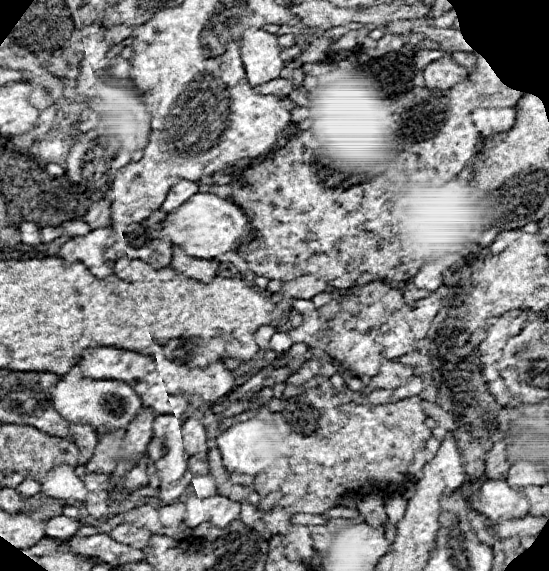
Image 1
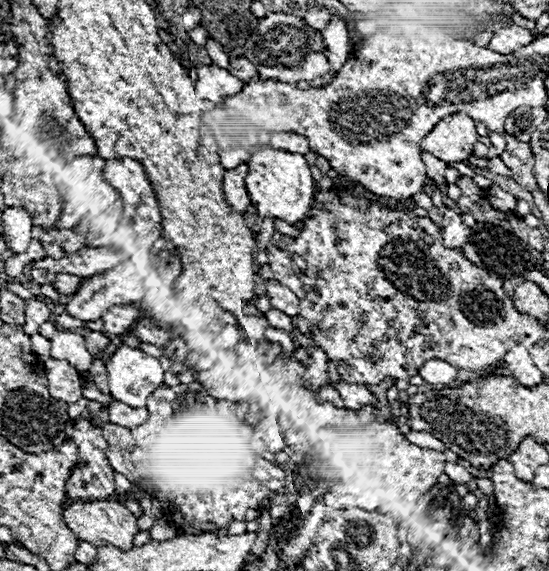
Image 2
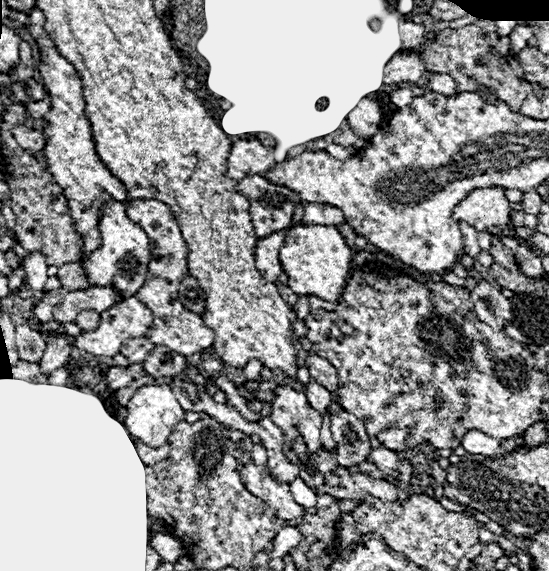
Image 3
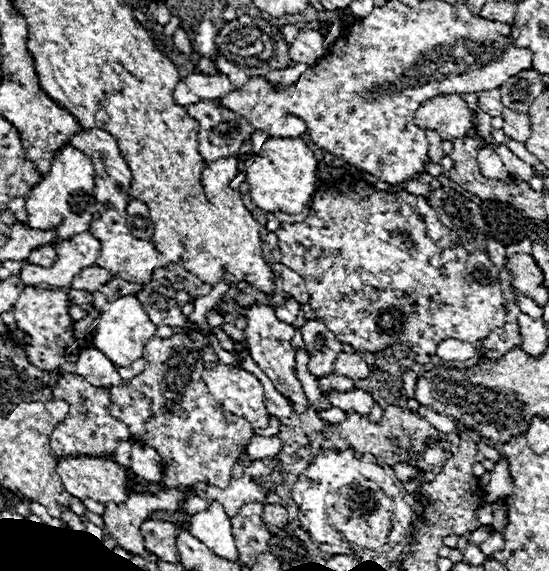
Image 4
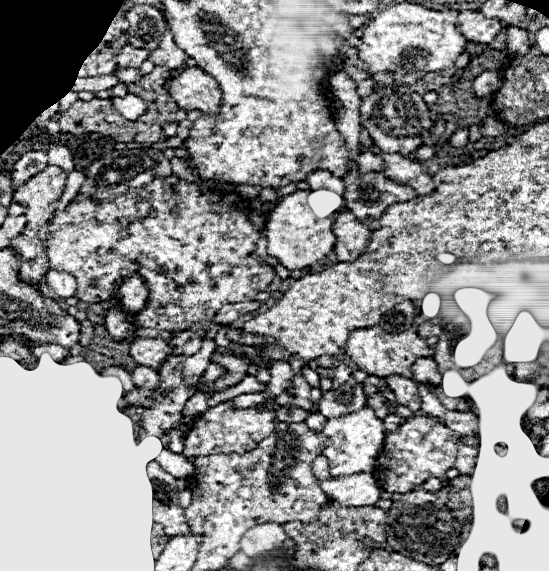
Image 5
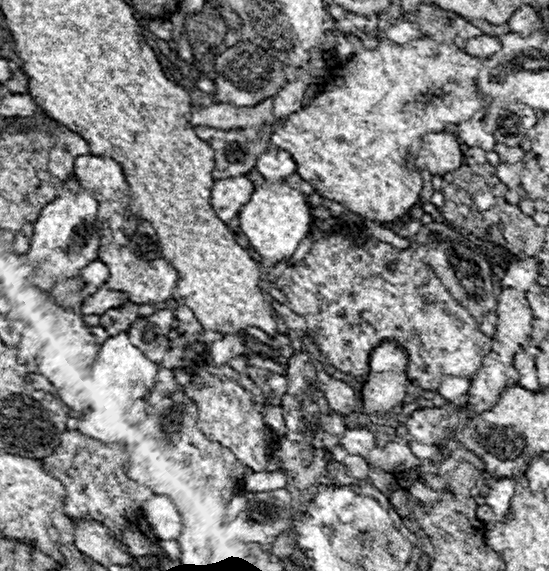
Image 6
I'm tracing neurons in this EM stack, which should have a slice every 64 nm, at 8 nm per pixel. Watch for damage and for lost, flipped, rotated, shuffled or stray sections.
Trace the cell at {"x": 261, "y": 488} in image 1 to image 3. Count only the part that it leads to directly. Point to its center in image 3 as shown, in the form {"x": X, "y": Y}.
{"x": 147, "y": 455}

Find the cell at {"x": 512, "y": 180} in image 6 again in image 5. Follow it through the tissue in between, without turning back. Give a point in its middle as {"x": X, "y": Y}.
{"x": 127, "y": 76}

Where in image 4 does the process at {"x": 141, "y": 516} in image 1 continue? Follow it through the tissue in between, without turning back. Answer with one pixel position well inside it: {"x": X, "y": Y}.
{"x": 9, "y": 292}

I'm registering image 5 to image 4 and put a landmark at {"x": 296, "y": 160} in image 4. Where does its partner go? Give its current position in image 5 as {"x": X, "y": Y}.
{"x": 300, "y": 205}

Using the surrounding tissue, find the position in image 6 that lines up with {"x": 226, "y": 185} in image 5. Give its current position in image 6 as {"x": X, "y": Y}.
{"x": 362, "y": 216}

